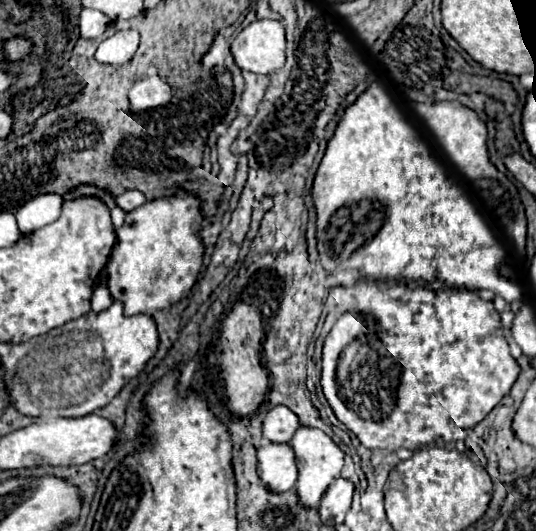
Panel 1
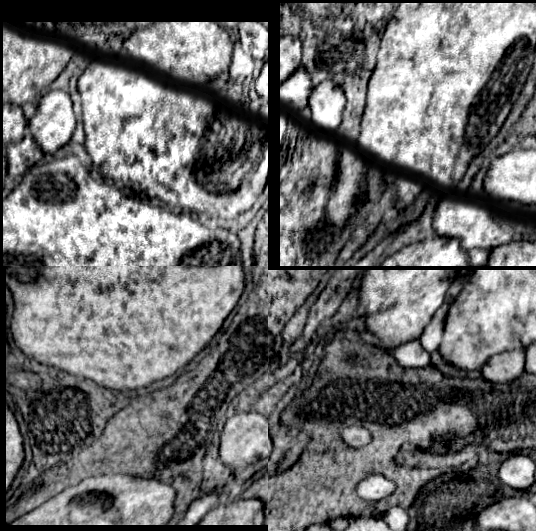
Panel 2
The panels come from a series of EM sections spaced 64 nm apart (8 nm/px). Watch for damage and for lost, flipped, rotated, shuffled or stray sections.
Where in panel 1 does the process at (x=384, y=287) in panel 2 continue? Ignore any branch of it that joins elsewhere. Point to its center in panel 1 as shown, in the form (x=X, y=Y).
(x=156, y=258)

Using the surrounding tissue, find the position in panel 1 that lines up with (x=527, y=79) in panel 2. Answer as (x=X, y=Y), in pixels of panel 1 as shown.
(x=87, y=530)

